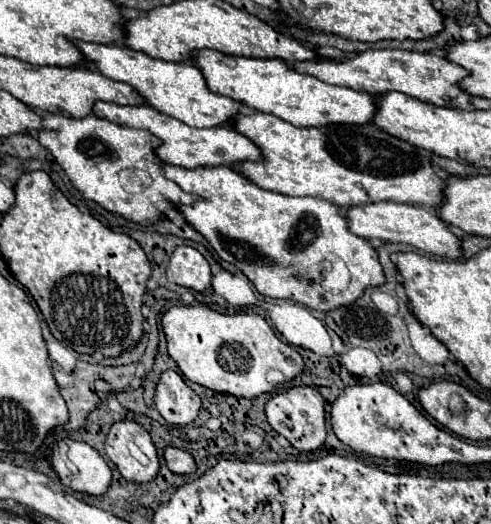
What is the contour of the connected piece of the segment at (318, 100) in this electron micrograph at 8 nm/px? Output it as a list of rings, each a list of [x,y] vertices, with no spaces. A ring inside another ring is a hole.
[[[214,49],[190,53],[192,63],[202,71],[212,93],[240,101],[262,113],[272,113],[296,127],[322,127],[330,123],[370,123],[376,111],[374,97],[364,91],[328,85],[312,75],[288,71],[282,59],[252,59],[226,55]]]

